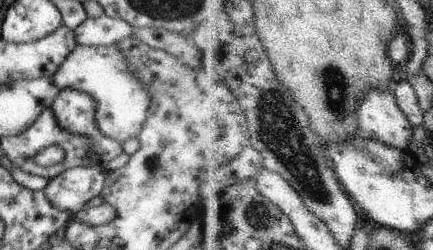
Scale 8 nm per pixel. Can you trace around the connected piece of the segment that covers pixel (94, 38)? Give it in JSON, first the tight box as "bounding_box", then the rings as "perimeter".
{"bounding_box":[74,16,135,45],"perimeter":[[[109,16],[88,17],[74,29],[78,45],[113,45],[132,36],[135,28],[120,19]]]}

